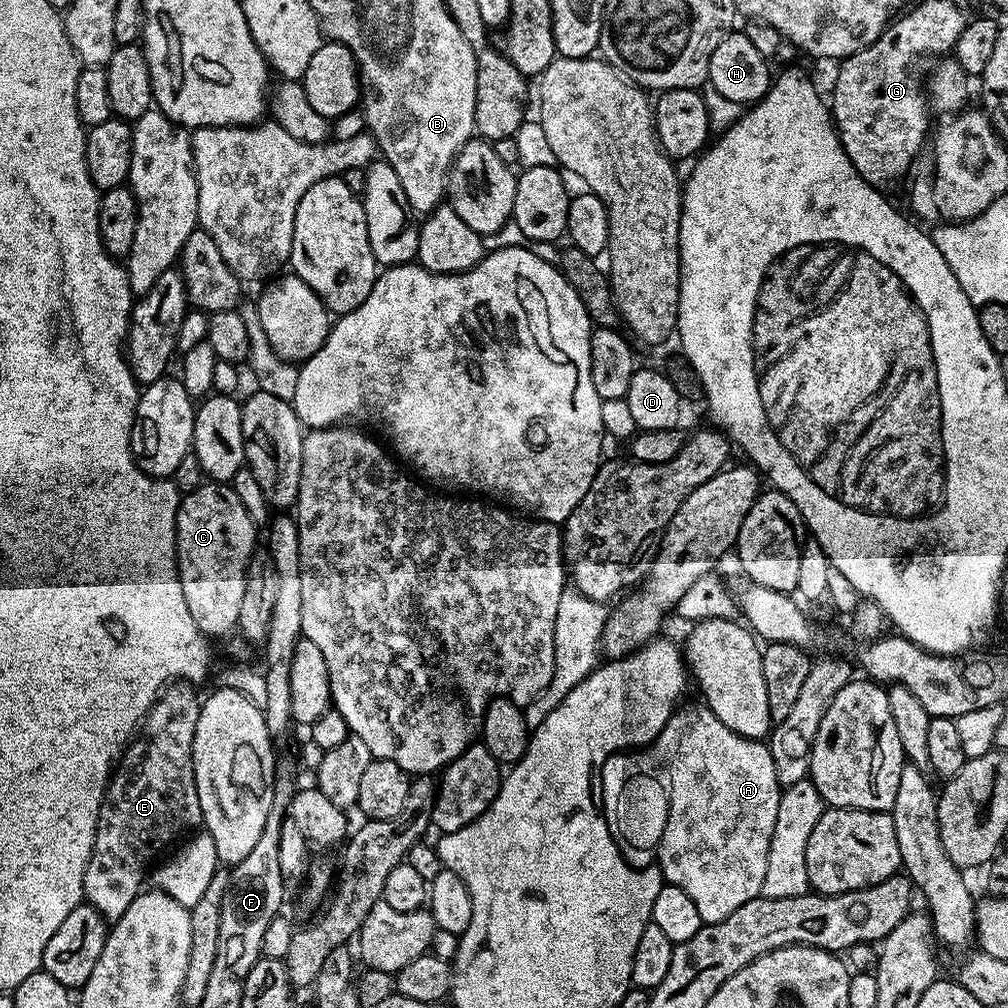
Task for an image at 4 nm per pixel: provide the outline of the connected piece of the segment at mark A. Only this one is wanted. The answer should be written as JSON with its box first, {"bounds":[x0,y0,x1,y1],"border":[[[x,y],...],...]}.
{"bounds":[654,703,782,924],"border":[[[703,703],[684,707],[677,707],[674,713],[676,724],[684,724],[690,732],[682,732],[682,752],[678,752],[676,764],[667,776],[668,817],[654,860],[660,867],[664,883],[686,890],[701,921],[713,924],[730,918],[738,906],[746,906],[746,902],[760,895],[762,881],[766,879],[766,858],[770,858],[770,838],[778,818],[782,786],[774,770],[774,758],[764,740],[751,740],[730,730],[730,726],[718,722]]]}

